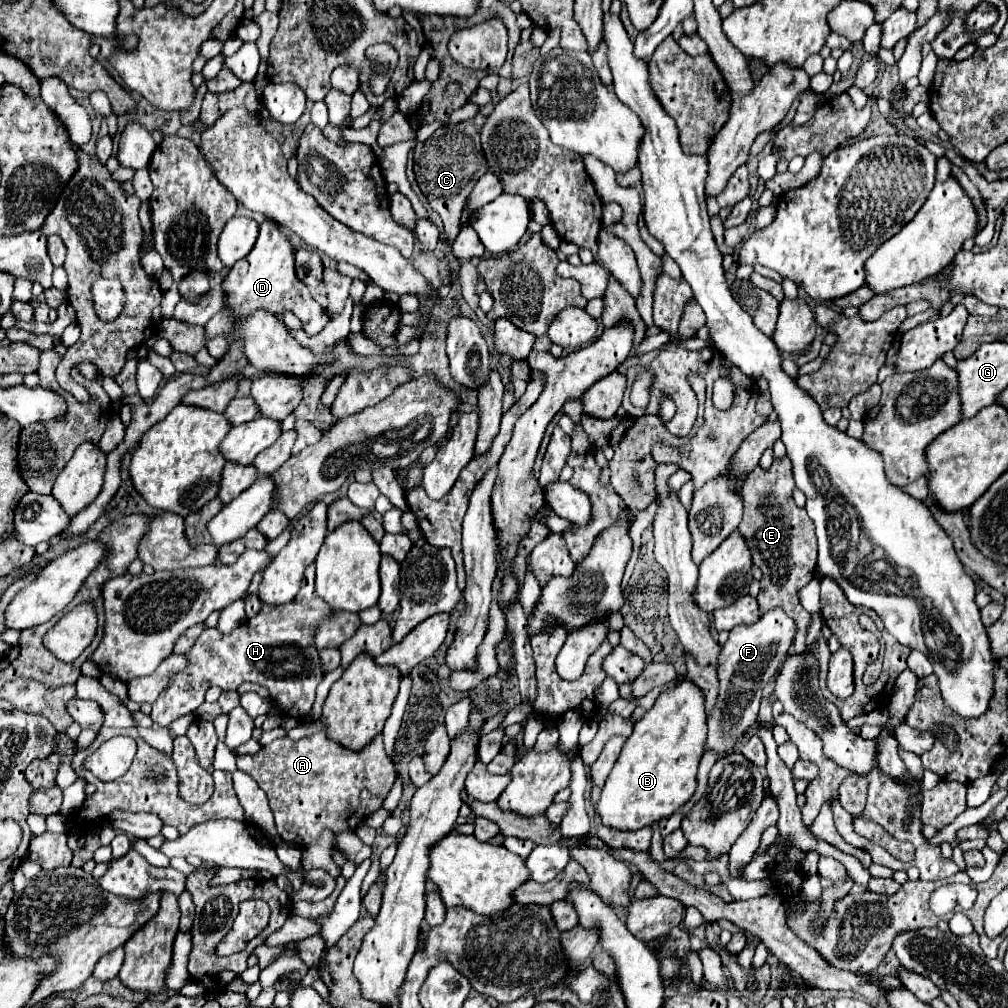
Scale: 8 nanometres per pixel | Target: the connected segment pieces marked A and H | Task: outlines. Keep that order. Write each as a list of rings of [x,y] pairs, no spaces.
[[[323,732],[305,736],[297,742],[285,736],[283,740],[279,738],[263,746],[253,756],[237,756],[237,770],[247,772],[259,784],[259,788],[265,790],[269,808],[275,818],[275,828],[281,840],[293,846],[307,846],[309,842],[315,842],[323,828],[331,828],[335,834],[343,830],[355,830],[369,814],[383,806],[383,800],[397,778],[395,768],[383,750],[381,736],[375,738],[375,742],[371,742],[371,746],[363,748],[361,752],[353,752],[343,746],[335,746],[335,742],[331,742]]]
[[[309,566],[305,570],[303,586],[293,602],[275,606],[275,608],[263,606],[255,618],[243,622],[231,634],[223,634],[215,628],[203,630],[203,634],[199,634],[199,638],[187,652],[187,666],[169,678],[169,684],[155,700],[153,710],[151,710],[151,720],[163,728],[169,728],[169,724],[173,720],[177,720],[189,712],[195,712],[203,704],[207,688],[219,686],[223,690],[237,690],[237,686],[243,682],[263,684],[265,688],[269,688],[271,700],[283,714],[297,718],[297,720],[305,720],[309,716],[313,702],[315,702],[315,688],[323,680],[323,672],[319,666],[319,652],[315,650],[315,646],[311,646],[311,626],[315,626],[315,622],[319,622],[319,618],[323,618],[323,614],[331,614],[331,612],[329,612],[329,606],[325,604],[325,600],[315,592],[315,566]]]

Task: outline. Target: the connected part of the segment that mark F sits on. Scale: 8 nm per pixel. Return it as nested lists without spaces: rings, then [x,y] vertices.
[[[769,610],[761,620],[751,626],[737,626],[729,632],[729,640],[719,652],[719,694],[717,702],[707,714],[707,742],[705,750],[713,750],[719,758],[725,758],[735,752],[735,744],[757,720],[761,690],[771,676],[777,674],[777,668],[785,654],[791,648],[791,638],[795,636],[795,622],[783,614],[783,610]]]

